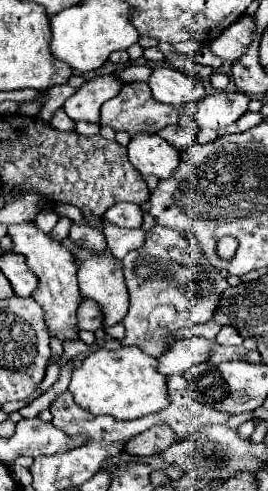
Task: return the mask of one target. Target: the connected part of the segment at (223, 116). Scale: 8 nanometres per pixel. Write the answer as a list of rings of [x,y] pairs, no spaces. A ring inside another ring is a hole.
[[[218,91],[212,95],[206,95],[202,101],[196,101],[194,119],[200,127],[220,129],[230,123],[234,123],[240,115],[248,111],[248,95],[244,93],[228,93]]]

